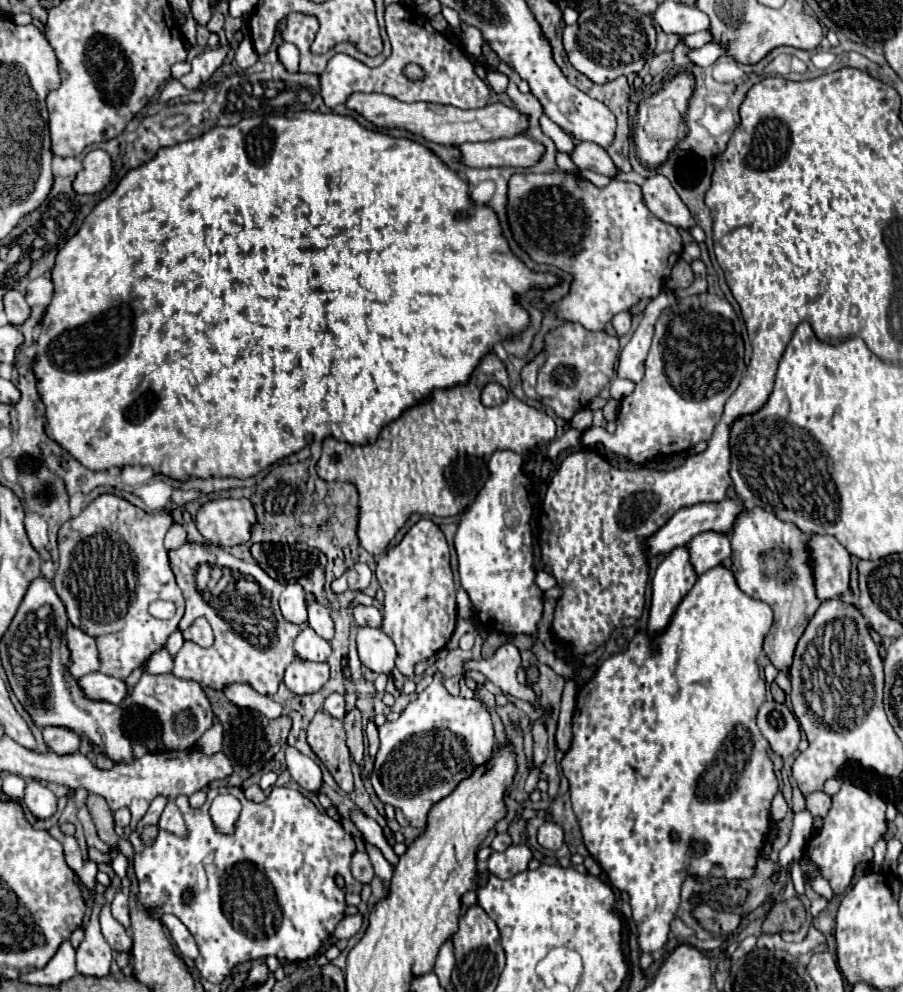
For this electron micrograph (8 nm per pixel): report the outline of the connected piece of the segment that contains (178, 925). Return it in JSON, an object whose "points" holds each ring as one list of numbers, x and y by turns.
{"points":[[163,916,161,922,169,928,169,934,171,934,173,942,177,944,177,948,183,956,189,956,189,958,199,956,199,950,197,950,197,944,195,944,191,932,187,932,185,924,177,916]]}

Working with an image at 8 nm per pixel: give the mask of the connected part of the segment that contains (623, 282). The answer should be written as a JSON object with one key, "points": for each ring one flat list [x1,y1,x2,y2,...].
{"points":[[565,172,513,174,509,180,507,216,513,238,535,262,551,264,573,274,575,280,571,284,569,296,565,296,561,304,555,304,551,308,559,318,577,322,587,330,603,330,603,326,611,322,615,314,631,310,643,298,655,298,683,250,679,230,651,216,651,212,643,204,639,186,619,180,611,180,605,188,597,188,589,180,583,180,579,176,575,182,575,176]]}

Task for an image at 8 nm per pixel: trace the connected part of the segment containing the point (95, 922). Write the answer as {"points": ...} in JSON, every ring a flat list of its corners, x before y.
{"points":[[91,914,89,924,85,926,85,938,77,950,77,972,83,976,107,976,109,974,109,966,111,966,111,958,113,950,111,946,105,942,101,928,99,928,99,918]]}

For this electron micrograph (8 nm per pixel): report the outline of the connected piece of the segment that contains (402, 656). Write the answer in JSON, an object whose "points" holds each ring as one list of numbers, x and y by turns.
{"points":[[419,520,403,540,377,562,375,574,385,592,383,632,397,646,397,668,403,676,413,678,413,668,419,660,427,660,445,648,457,620,449,546,439,526,431,520]]}

